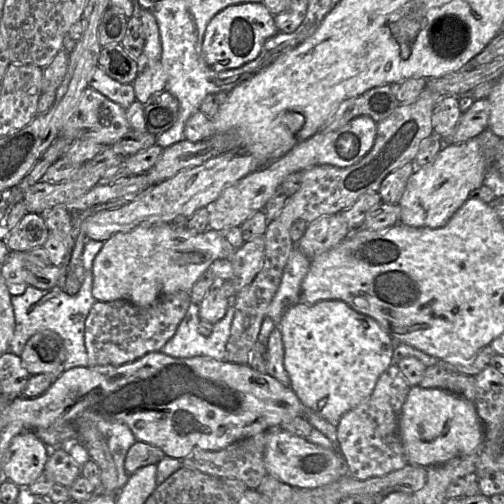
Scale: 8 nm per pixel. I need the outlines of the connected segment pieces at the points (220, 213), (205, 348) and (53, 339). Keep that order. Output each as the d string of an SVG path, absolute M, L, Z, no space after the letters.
M360 116L335 131L317 132L309 139L296 144L283 157L226 187L215 201L208 204L206 208L209 212L209 228L223 232L231 227L240 227L254 213L263 210L283 180L294 172L317 165L350 167L358 163L372 149L376 128L377 123L371 117Z
M231 300L225 316L213 325L211 335L204 337L198 332L200 317L196 315L195 304L192 302L176 333L162 347L161 352L174 358L206 356L217 361L225 361L226 344L230 338L234 314L235 309Z
M53 331L33 335L20 358L30 376L46 374L57 379L64 372L65 349L60 336Z

